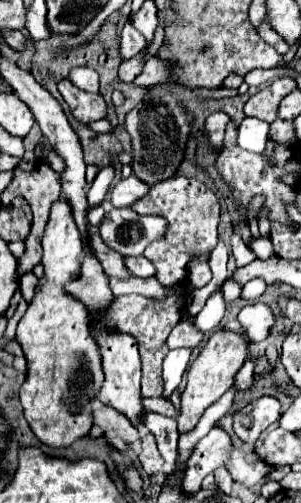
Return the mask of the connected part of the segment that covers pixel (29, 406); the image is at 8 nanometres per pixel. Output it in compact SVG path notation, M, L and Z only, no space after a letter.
M63 196L51 206L43 234L43 268L45 276L37 288L37 296L29 304L17 326L17 340L27 358L27 380L21 388L21 404L33 434L51 448L67 448L87 436L93 426L91 400L97 396L103 370L95 340L89 334L89 314L83 302L63 292L63 286L81 270L79 256L83 240L71 220L71 208Z

